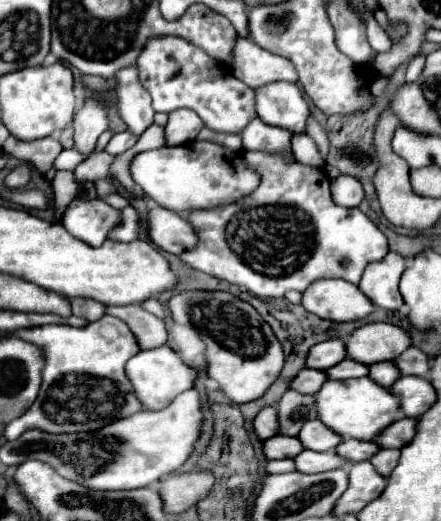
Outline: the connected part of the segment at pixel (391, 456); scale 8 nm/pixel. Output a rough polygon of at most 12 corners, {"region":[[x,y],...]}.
{"region":[[382,449],[370,463],[390,477],[398,463],[398,449]]}

